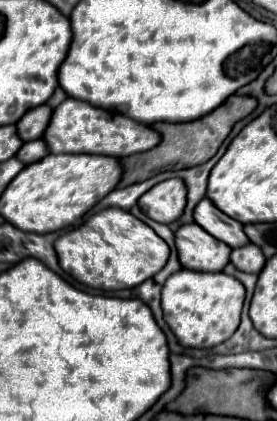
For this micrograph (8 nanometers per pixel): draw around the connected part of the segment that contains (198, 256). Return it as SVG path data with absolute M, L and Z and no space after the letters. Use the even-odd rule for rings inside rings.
M196 223L182 225L174 237L182 267L192 271L222 271L230 261L232 249L226 243L214 239Z

